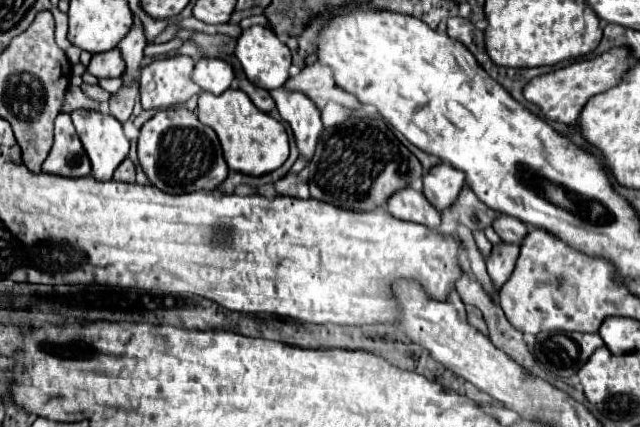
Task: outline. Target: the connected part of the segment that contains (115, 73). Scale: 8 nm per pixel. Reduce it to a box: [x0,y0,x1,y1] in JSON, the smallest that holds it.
[86,49,124,79]

